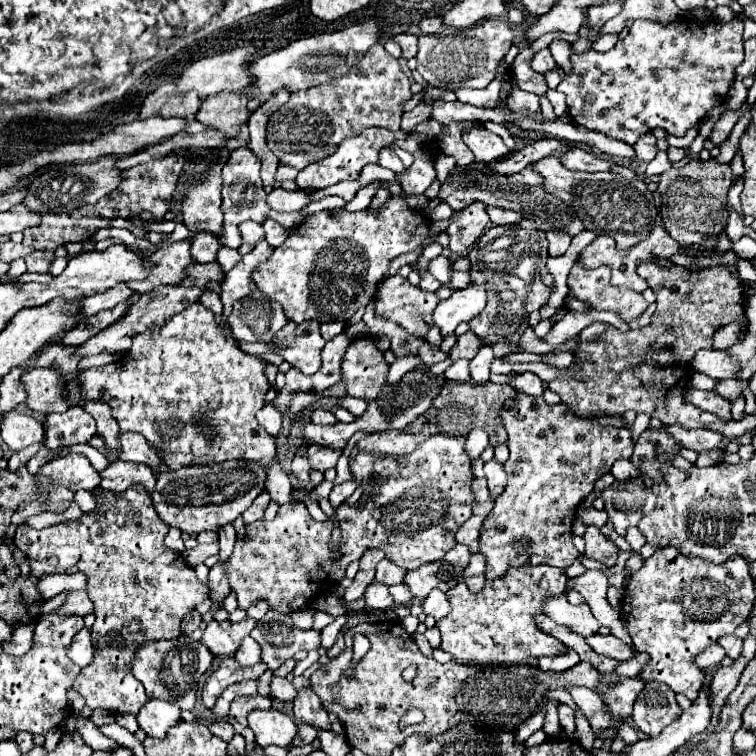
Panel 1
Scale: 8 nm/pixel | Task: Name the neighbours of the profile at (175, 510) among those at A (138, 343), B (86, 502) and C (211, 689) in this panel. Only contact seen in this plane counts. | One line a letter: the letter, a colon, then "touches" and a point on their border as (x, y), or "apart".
A: touches (221, 462)
B: apart
C: apart

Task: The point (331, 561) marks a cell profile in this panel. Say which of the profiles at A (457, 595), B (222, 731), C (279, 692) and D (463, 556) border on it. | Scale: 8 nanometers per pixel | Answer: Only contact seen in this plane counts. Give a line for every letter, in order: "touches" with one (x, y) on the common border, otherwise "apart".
A: apart
B: apart
C: apart
D: touches (447, 550)

